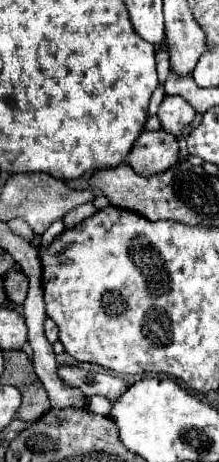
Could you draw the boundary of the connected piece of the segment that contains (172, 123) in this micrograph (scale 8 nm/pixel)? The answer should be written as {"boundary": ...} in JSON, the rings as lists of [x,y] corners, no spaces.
{"boundary":[[[167,95],[157,113],[163,129],[175,137],[179,137],[181,131],[187,125],[191,125],[195,115],[197,115],[195,109],[183,97],[177,97],[177,95]]]}

